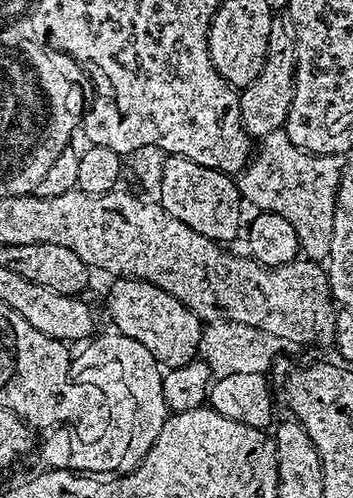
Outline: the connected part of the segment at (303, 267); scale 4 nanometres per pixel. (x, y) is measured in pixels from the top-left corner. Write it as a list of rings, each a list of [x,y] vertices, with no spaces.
[[[79,189],[56,198],[41,198],[23,194],[23,245],[49,244],[63,246],[77,254],[94,271],[103,270],[115,278],[149,282],[166,293],[173,294],[189,310],[199,315],[200,321],[230,320],[259,328],[281,341],[291,344],[335,343],[335,313],[337,305],[327,281],[326,267],[318,260],[296,258],[276,268],[265,268],[250,255],[234,256],[226,252],[222,243],[207,240],[158,204],[124,190],[107,195],[89,195]]]

